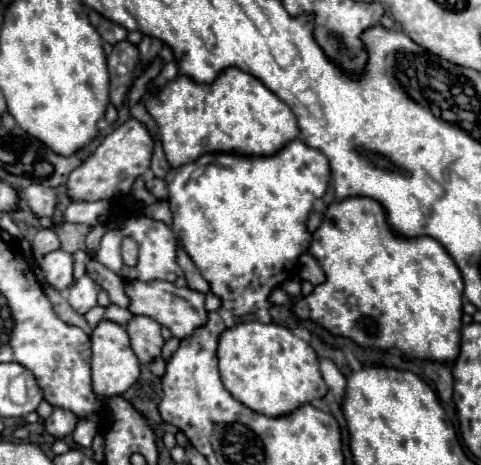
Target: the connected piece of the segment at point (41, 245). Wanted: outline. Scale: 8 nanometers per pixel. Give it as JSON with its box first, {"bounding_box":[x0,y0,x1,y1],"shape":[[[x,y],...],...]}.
{"bounding_box":[31,228,61,256],"shape":[[[45,228],[45,230],[37,230],[37,234],[33,236],[33,242],[31,242],[31,248],[37,256],[45,256],[53,250],[59,250],[61,242],[59,242],[59,236],[55,234],[55,230]]]}

